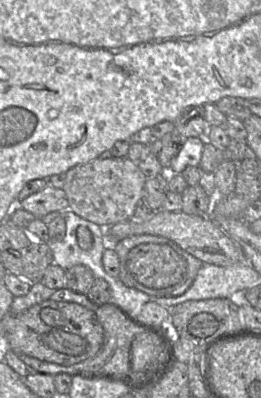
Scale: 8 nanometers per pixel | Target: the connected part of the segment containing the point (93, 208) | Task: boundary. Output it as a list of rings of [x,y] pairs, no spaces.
[[[96,158],[69,169],[65,174],[63,189],[68,209],[103,228],[132,218],[138,201],[143,198],[143,187],[148,179],[139,169],[138,163],[128,158]]]

